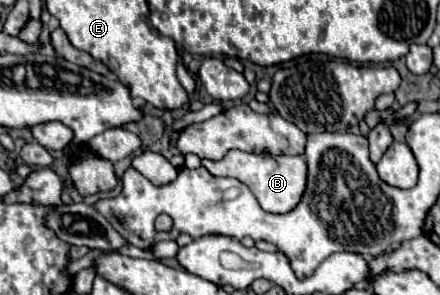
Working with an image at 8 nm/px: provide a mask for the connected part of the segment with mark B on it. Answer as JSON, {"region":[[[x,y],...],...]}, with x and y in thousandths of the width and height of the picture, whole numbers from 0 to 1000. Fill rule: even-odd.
{"region":[[[527,505],[500,546],[464,539],[459,559],[491,600],[532,600],[568,634],[591,702],[609,722],[655,722],[686,675],[695,634],[695,546],[686,525],[614,525],[614,519],[559,519]]]}

